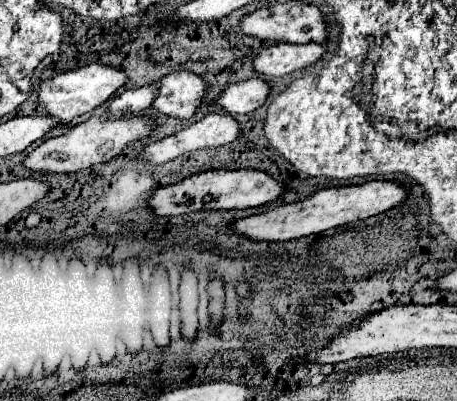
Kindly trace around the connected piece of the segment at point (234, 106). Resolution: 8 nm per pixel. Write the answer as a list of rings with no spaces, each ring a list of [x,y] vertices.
[[[247,79],[247,81],[241,81],[241,83],[229,85],[215,103],[231,115],[251,113],[265,103],[265,99],[269,97],[269,91],[271,91],[271,87],[269,87],[267,81]]]

